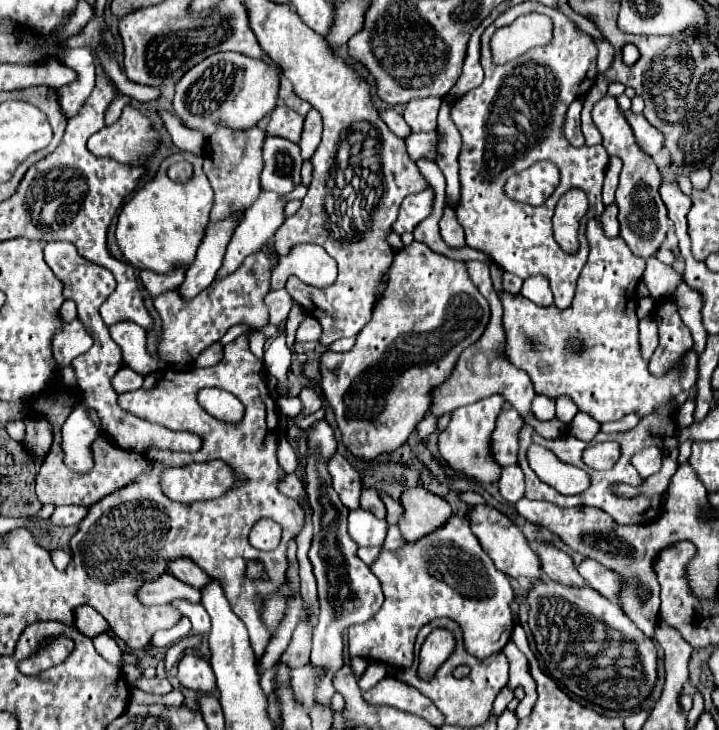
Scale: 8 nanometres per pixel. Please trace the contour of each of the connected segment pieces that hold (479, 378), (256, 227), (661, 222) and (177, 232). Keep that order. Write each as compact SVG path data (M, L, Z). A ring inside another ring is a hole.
M471 260L466 263L466 267L468 267L468 273L470 273L470 277L472 277L472 283L480 289L480 293L486 297L486 301L488 301L488 305L490 305L490 311L492 311L492 313L490 313L490 323L488 323L486 331L482 333L482 337L480 337L474 345L470 345L468 349L462 351L462 355L460 355L460 359L458 359L458 363L456 363L452 375L450 375L442 385L438 385L438 387L432 391L432 395L430 395L430 397L432 397L430 413L436 415L436 417L440 417L440 415L446 415L446 413L450 413L450 411L462 407L462 405L470 405L470 403L480 401L480 399L484 399L484 397L488 397L488 395L502 393L502 395L506 397L506 401L512 403L512 407L522 415L522 419L524 419L530 427L536 429L536 433L540 433L540 435L546 437L546 439L556 439L556 437L560 437L560 435L566 431L566 425L560 423L558 419L552 419L552 421L536 421L536 417L532 417L532 409L530 409L530 407L532 407L532 401L534 401L534 397L536 397L536 391L532 389L532 381L530 381L530 377L528 377L524 371L512 367L512 363L508 363L506 357L504 357L504 349L502 349L502 347L504 347L502 303L500 303L498 293L496 293L494 287L492 287L492 279L490 279L490 269L488 269L488 265L482 263L482 261Z
M260 193L256 203L244 213L244 221L236 227L216 279L234 273L248 255L258 253L266 243L270 243L276 229L284 223L282 209L284 203L280 201L280 195Z
M604 95L598 103L592 107L592 119L596 127L602 133L602 145L608 151L608 155L616 155L624 161L622 173L620 173L620 185L616 191L616 205L620 207L618 221L620 221L620 237L626 241L626 245L632 249L638 257L652 257L660 243L666 237L668 231L668 215L666 205L660 197L660 171L650 155L646 155L632 135L630 125L626 123L622 111L616 105L616 99L610 95Z
M176 153L166 157L156 175L124 203L118 215L116 239L126 261L138 269L150 269L160 275L170 273L176 265L192 265L196 249L200 247L208 227L212 201L214 191L202 171L202 157L192 153ZM176 161L190 161L194 165L194 177L188 183L174 183L166 175L168 167Z

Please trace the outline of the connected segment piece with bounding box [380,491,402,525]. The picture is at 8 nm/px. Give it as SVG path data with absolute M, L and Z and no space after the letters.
M380 491L380 499L384 499L386 509L388 509L388 517L386 517L386 521L392 523L392 525L396 525L398 519L400 519L400 515L402 515L402 507L400 507L400 503L394 501L386 491Z

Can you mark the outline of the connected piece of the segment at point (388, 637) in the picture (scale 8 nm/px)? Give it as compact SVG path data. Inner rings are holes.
M450 517L450 519L448 519L440 529L434 529L432 533L424 535L422 539L412 541L412 543L404 543L404 545L402 545L400 549L396 549L396 551L382 551L382 553L378 555L378 559L370 565L370 569L372 569L372 573L380 579L380 583L382 583L384 603L382 603L382 609L380 609L380 611L378 611L370 621L360 623L360 625L350 625L350 627L348 627L348 651L350 651L350 655L358 655L358 657L362 657L362 659L368 659L368 657L370 657L372 661L384 663L384 665L394 667L394 669L410 667L410 665L412 665L412 659L414 659L414 641L416 641L418 631L420 631L424 625L428 625L432 619L438 619L438 617L448 617L448 619L452 619L452 621L456 621L456 623L460 625L462 635L464 635L464 649L466 649L470 655L478 657L478 659L490 657L492 653L500 653L500 651L504 649L504 645L510 641L510 635L512 635L512 627L514 627L514 623L512 623L512 613L510 613L508 603L514 599L514 591L512 591L512 587L510 587L506 575L494 567L492 559L482 551L478 539L470 533L468 519L466 519L466 517Z

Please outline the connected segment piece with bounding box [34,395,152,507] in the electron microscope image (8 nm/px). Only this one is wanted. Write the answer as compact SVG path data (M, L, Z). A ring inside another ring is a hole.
M74 395L72 399L66 399L66 405L58 403L56 407L44 407L42 411L34 411L34 413L42 413L52 423L52 431L54 431L52 449L50 449L50 453L46 457L46 463L40 467L38 477L36 477L36 495L38 495L38 501L42 505L46 505L46 503L52 503L52 505L74 503L74 505L90 507L96 501L104 499L108 493L114 493L116 489L128 487L130 483L136 481L136 477L140 477L142 473L146 473L148 469L152 469L152 461L146 461L144 455L140 455L140 453L128 453L128 451L116 447L114 443L110 443L106 437L98 437L94 441L94 445L92 445L96 467L90 473L86 473L86 475L76 475L76 473L68 471L64 467L64 463L62 463L64 453L60 449L60 427L66 421L66 417L70 415L70 411L74 409L76 403L78 403L78 399Z

